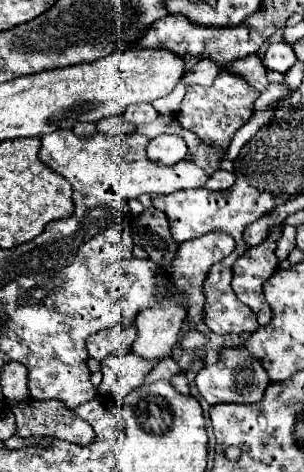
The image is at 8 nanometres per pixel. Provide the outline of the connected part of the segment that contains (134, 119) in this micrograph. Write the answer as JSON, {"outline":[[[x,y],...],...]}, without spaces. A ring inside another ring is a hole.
{"outline":[[[136,104],[136,106],[130,106],[124,114],[124,120],[138,126],[138,124],[144,124],[144,122],[152,122],[156,120],[160,114],[156,112],[156,108],[152,104]]]}

